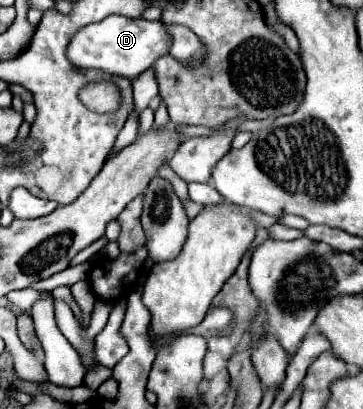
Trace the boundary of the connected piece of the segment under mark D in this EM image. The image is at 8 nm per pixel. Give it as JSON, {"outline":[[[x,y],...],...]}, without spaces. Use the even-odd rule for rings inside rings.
{"outline":[[[108,16],[102,22],[94,22],[80,28],[72,36],[66,48],[66,58],[76,68],[104,70],[108,74],[132,80],[168,52],[168,42],[170,42],[170,36],[166,32],[166,26],[160,20],[150,22],[144,18],[132,20],[124,16]]]}

